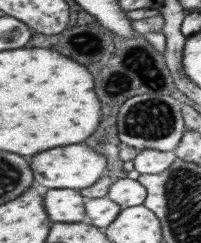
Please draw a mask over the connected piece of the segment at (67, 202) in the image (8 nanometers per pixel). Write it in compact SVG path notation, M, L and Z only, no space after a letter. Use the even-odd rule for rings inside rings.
M48 189L42 195L42 205L50 221L76 223L85 221L85 199L74 189Z

